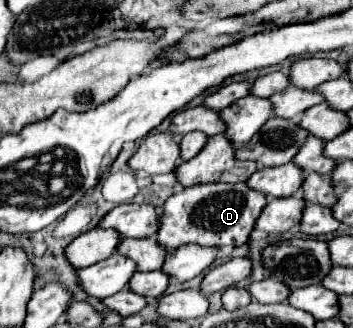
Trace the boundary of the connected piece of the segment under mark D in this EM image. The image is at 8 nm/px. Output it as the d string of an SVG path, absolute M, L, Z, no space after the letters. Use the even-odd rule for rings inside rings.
M197 184L173 194L163 204L159 216L157 242L165 250L175 250L183 244L197 246L241 246L249 240L257 214L261 214L267 198L255 190L247 190L245 184Z

